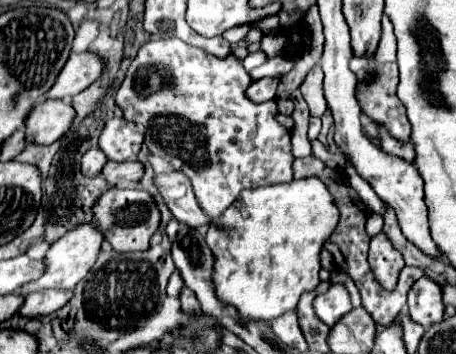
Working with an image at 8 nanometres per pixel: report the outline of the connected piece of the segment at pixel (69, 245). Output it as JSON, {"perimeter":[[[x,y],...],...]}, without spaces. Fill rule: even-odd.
{"perimeter":[[[94,222],[90,224],[82,224],[82,226],[76,226],[74,230],[66,232],[60,240],[56,240],[50,250],[46,252],[44,256],[44,274],[34,280],[34,282],[28,282],[26,286],[20,286],[20,290],[16,290],[18,296],[28,296],[30,292],[36,292],[36,290],[44,290],[44,288],[56,288],[56,290],[72,290],[88,272],[90,268],[94,266],[98,254],[100,254],[100,248],[102,248],[102,242],[104,242],[104,236],[100,234],[100,230],[94,226]]]}

